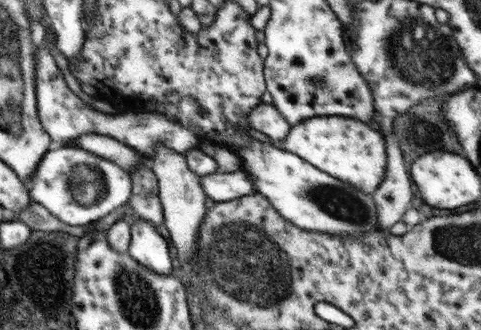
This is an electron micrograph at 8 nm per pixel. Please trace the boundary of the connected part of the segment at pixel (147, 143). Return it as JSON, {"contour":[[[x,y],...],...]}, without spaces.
{"contour":[[[46,30],[38,49],[38,71],[35,87],[37,88],[38,117],[42,127],[53,140],[53,145],[63,147],[72,144],[81,135],[107,135],[113,139],[125,143],[127,147],[135,149],[139,155],[148,160],[155,159],[155,147],[165,145],[177,153],[185,154],[187,151],[199,147],[197,131],[185,129],[179,121],[169,119],[165,115],[146,112],[140,114],[128,114],[127,112],[117,114],[105,114],[90,107],[77,96],[65,82],[62,68],[55,63],[55,59],[48,50],[50,41],[55,39],[56,33],[53,30]]]}

